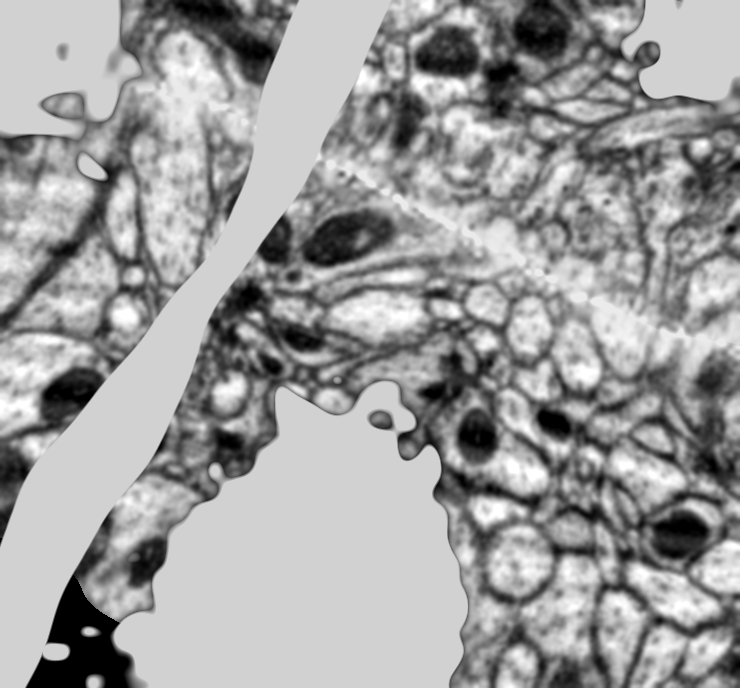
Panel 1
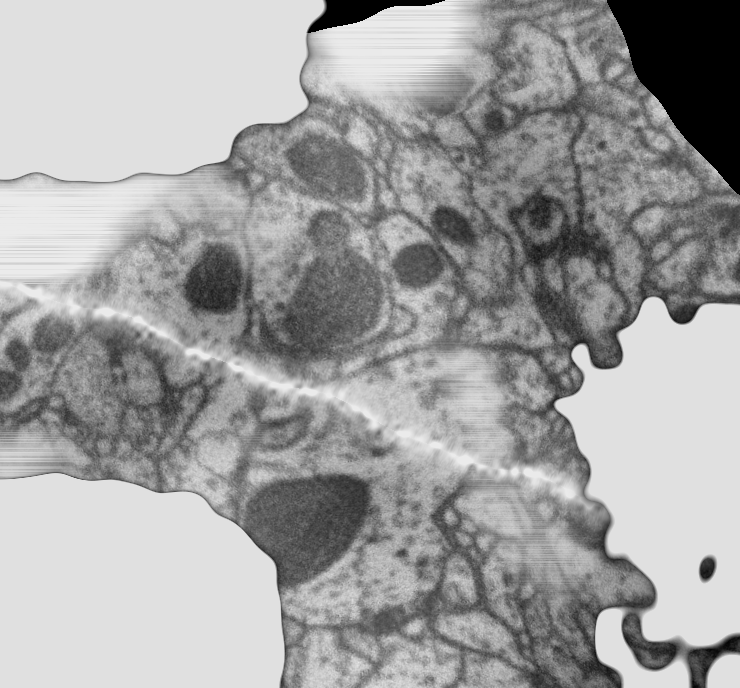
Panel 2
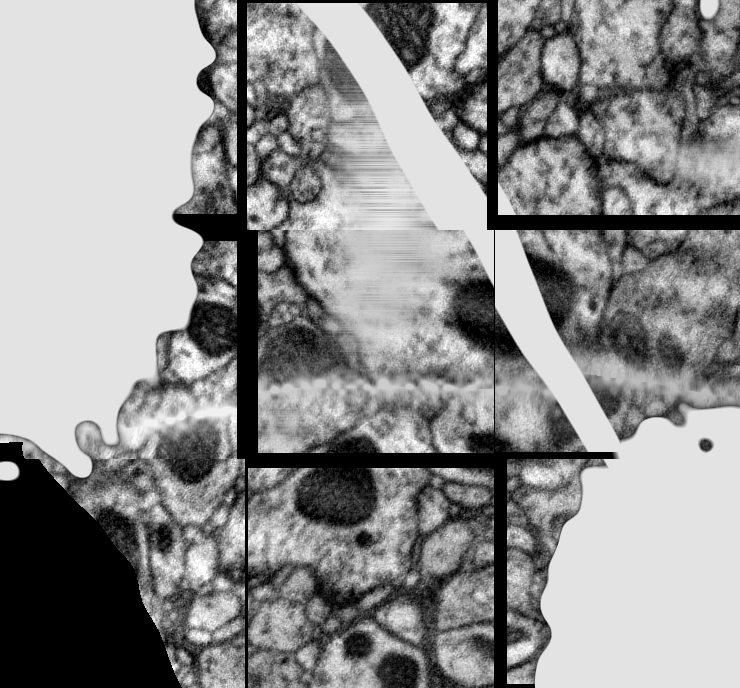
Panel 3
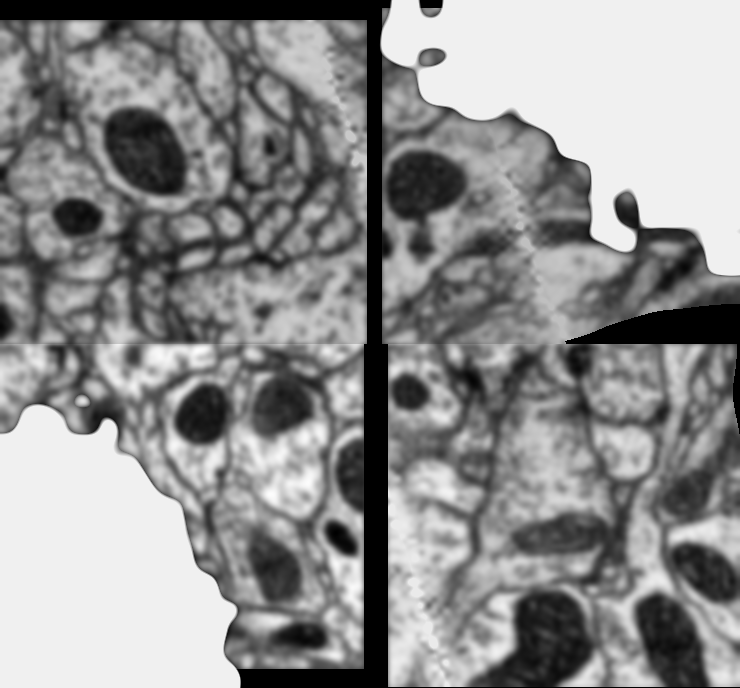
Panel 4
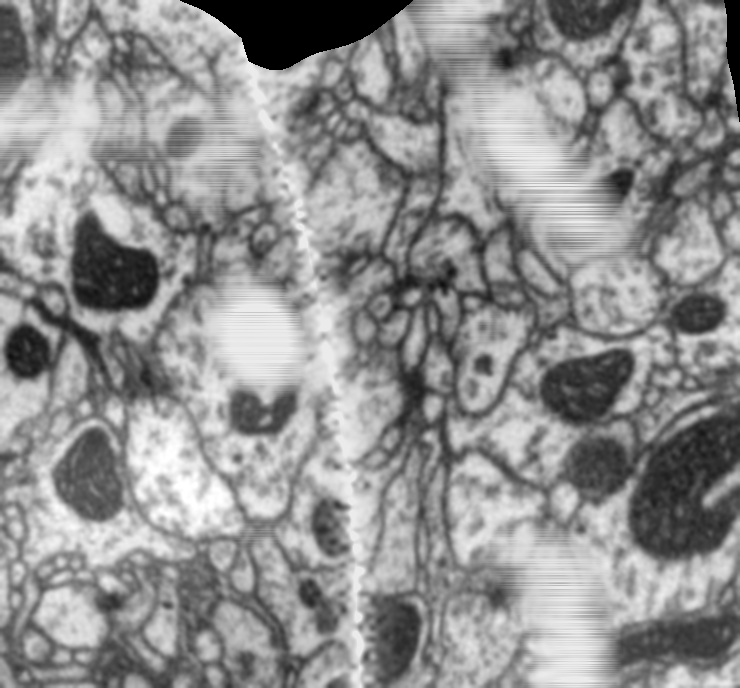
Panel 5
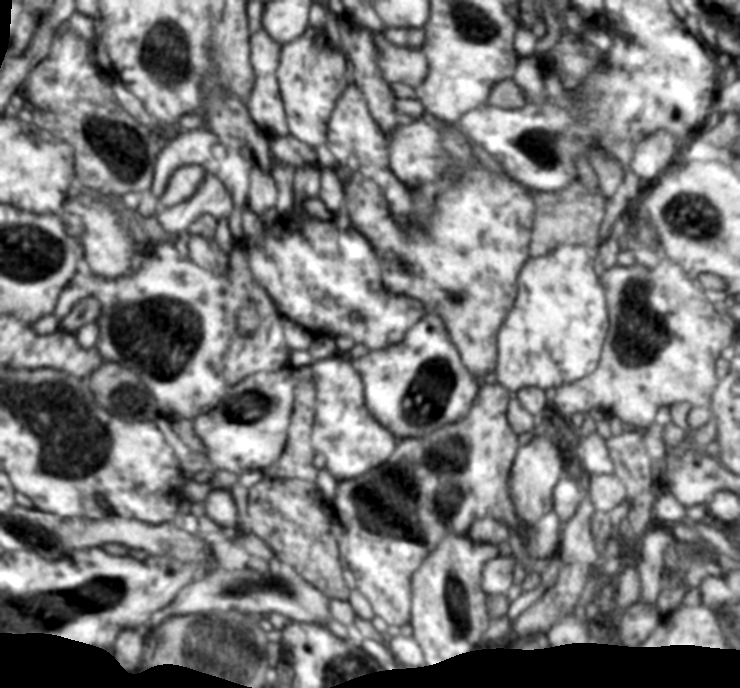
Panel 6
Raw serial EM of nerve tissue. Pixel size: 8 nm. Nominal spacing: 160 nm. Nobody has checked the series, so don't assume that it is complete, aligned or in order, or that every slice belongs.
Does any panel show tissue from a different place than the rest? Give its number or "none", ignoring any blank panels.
1

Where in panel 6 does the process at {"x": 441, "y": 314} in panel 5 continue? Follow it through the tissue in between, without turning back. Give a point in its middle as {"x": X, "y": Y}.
{"x": 263, "y": 193}

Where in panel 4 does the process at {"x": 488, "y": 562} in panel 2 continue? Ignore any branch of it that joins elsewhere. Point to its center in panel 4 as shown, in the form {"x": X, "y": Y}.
{"x": 264, "y": 138}

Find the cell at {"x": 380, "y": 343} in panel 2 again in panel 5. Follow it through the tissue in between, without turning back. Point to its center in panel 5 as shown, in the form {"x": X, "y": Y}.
{"x": 487, "y": 519}

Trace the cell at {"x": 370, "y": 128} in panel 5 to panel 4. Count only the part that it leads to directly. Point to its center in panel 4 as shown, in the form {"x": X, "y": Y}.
{"x": 276, "y": 94}

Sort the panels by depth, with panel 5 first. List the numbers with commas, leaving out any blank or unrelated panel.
5, 6, 4, 3, 2

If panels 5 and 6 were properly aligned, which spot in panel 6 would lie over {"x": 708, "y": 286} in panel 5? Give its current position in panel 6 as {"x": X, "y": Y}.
{"x": 7, "y": 224}

